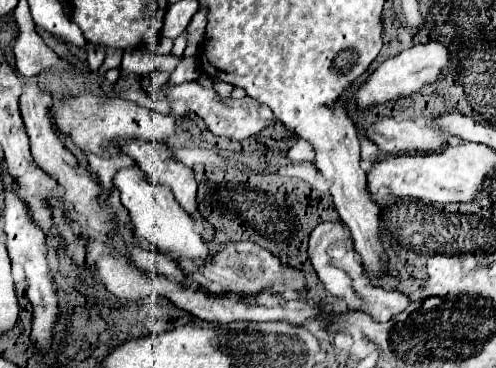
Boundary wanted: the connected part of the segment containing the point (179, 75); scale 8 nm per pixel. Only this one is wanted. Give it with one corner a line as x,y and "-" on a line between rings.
181,58
181,62
177,64
175,72
171,74
171,78
167,80
169,86
177,86
177,84
183,84
187,80
197,80
202,74
201,62
199,58

